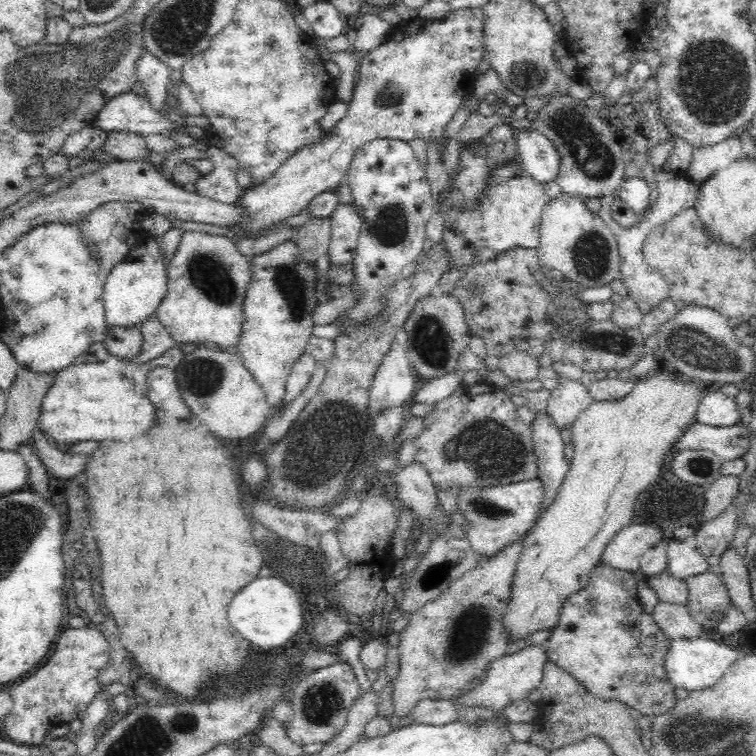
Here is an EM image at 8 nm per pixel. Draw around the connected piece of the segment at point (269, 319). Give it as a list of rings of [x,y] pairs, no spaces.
[[[294,239],[284,240],[268,252],[249,256],[248,263],[252,276],[242,302],[241,336],[237,351],[244,367],[266,392],[268,405],[276,410],[283,405],[290,370],[305,352],[316,325],[312,318],[318,305],[316,265],[301,258]]]

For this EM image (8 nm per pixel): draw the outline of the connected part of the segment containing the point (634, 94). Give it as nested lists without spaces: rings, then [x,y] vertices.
[[[648,78],[640,90],[625,90],[621,97],[615,99],[615,103],[600,115],[608,121],[610,130],[615,134],[620,144],[624,162],[626,163],[622,182],[627,178],[641,178],[655,186],[654,167],[646,159],[649,147],[659,146],[662,142],[668,141],[671,132],[659,117],[658,106],[658,85],[653,78]]]

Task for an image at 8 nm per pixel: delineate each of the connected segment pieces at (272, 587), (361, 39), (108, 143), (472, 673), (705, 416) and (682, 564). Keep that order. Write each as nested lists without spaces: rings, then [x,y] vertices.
[[[256,576],[228,602],[227,620],[250,644],[262,650],[282,650],[297,637],[303,621],[302,600],[294,586],[276,576]]]
[[[362,9],[358,14],[363,18],[363,24],[357,30],[353,45],[354,49],[363,54],[386,42],[386,34],[391,26],[370,9]]]
[[[112,130],[104,134],[98,151],[121,160],[144,160],[148,156],[145,138],[122,130]]]
[[[530,530],[520,540],[500,548],[493,555],[479,559],[474,568],[470,568],[460,578],[450,582],[450,586],[444,592],[440,592],[436,598],[432,598],[409,616],[397,646],[400,666],[391,694],[391,703],[394,706],[392,714],[400,718],[408,717],[413,708],[424,699],[453,700],[454,696],[462,694],[466,686],[484,676],[486,667],[492,660],[504,655],[512,640],[509,632],[504,629],[503,616],[508,608],[519,554],[529,532]]]
[[[709,390],[706,396],[701,398],[695,422],[715,427],[736,425],[741,419],[734,399],[720,390]]]
[[[671,539],[667,544],[667,571],[678,580],[709,572],[707,558],[691,539]]]

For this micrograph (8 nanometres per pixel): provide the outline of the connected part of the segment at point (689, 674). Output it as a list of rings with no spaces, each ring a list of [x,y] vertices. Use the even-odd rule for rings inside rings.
[[[698,636],[698,638],[674,638],[670,640],[668,652],[664,654],[664,670],[668,681],[674,688],[685,688],[687,691],[700,690],[716,684],[734,660],[742,653],[723,642]]]

